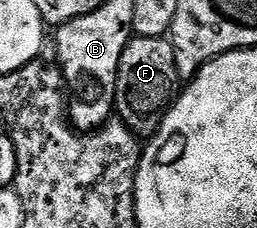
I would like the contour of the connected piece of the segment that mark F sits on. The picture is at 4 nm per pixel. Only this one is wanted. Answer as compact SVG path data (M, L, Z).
M135 36L121 54L117 70L114 111L118 119L140 138L150 138L163 125L167 111L177 99L181 81L177 74L177 58L173 58L170 39L158 36Z

